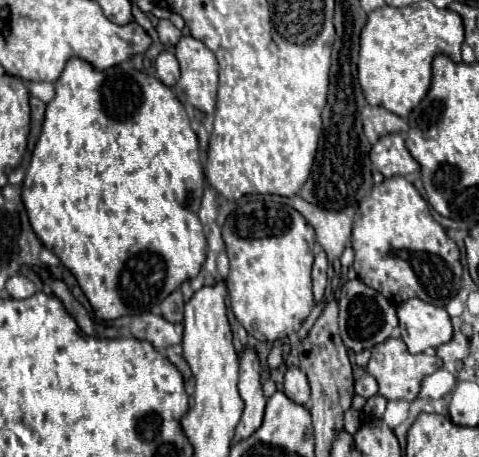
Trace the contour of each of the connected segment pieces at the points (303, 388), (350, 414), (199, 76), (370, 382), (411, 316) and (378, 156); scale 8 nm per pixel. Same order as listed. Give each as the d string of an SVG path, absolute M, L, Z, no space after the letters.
M289 367L285 371L285 395L299 405L305 405L309 401L307 375L299 367Z
M347 409L345 411L345 417L343 417L343 429L353 435L361 425L361 413L357 409Z
M181 37L179 43L175 45L175 57L181 65L181 79L177 81L175 95L181 103L191 103L195 109L203 111L203 113L213 113L215 111L215 103L217 103L217 59L215 55L197 39L189 37Z
M369 373L361 375L361 377L355 381L355 393L361 395L361 397L365 397L365 399L377 395L377 383L375 383L375 379L373 379Z
M407 299L397 307L399 331L411 353L423 353L429 347L439 347L453 337L449 313L421 299Z
M399 133L381 137L371 149L371 161L383 173L383 177L411 175L419 171L419 163L411 157L405 147L405 139Z

